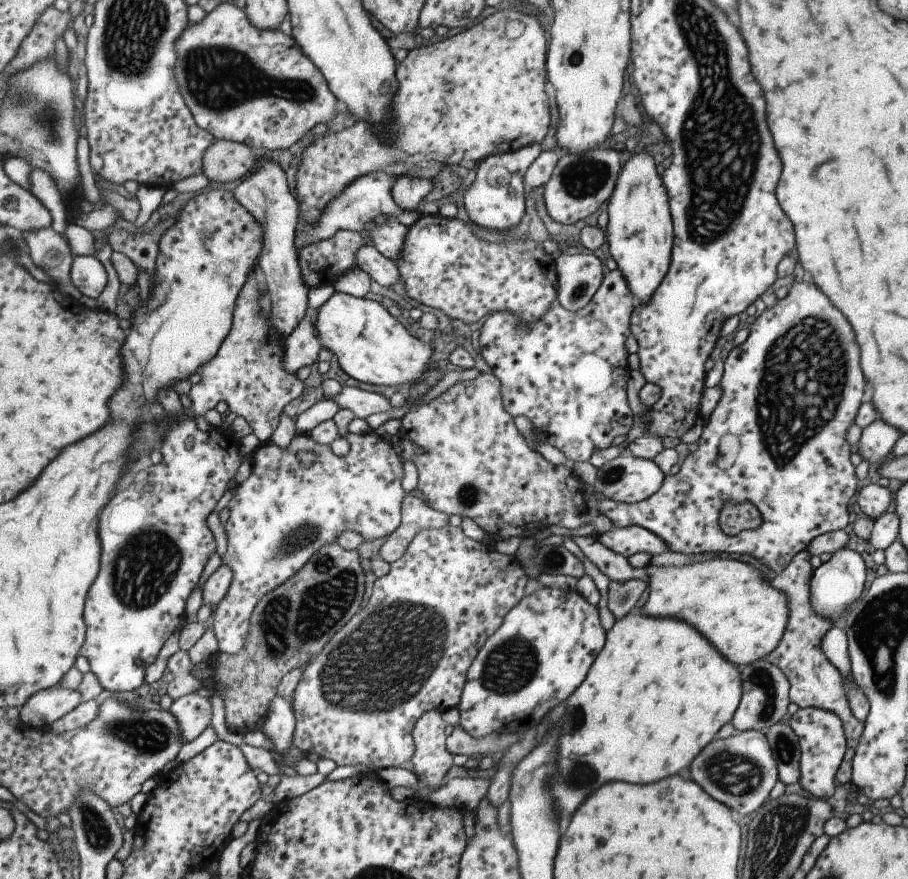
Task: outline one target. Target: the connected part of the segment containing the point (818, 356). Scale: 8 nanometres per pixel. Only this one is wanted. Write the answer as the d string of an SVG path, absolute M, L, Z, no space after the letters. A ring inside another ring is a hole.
M793 281L787 294L779 299L771 308L762 311L754 322L748 326L748 336L740 345L734 346L722 361L722 375L716 384L721 391L719 400L711 414L707 416L702 424L701 434L696 441L695 450L688 453L681 462L678 473L674 475L666 475L661 481L659 490L656 490L651 496L636 503L618 503L613 499L608 499L602 495L597 495L599 500L599 512L603 516L607 516L613 526L627 527L629 524L639 525L656 537L661 538L662 543L669 551L681 553L703 553L703 552L727 552L727 554L737 554L748 560L749 556L759 559L763 565L775 570L778 573L784 569L784 566L802 550L806 550L809 541L816 536L829 531L836 531L845 528L849 520L847 515L847 504L851 502L851 496L857 490L857 479L853 472L853 465L849 461L849 447L845 439L847 428L854 423L857 408L861 404L861 396L863 396L863 388L865 388L865 380L861 376L859 370L859 348L855 346L855 338L853 338L853 330L849 328L847 320L843 318L843 314L839 310L835 310L831 306L831 302L823 296L823 292L819 292L813 284L805 284L805 282ZM725 502L750 502L757 508L761 514L762 524L755 530L741 530L733 536L725 535L719 527L717 516L719 510L723 508Z

